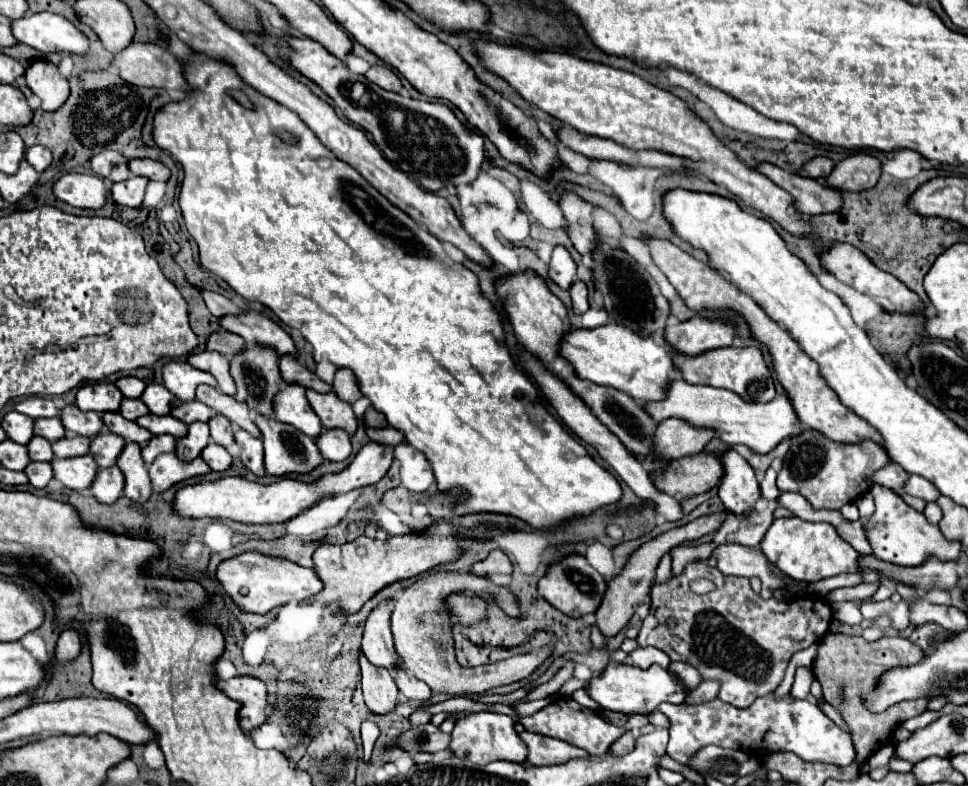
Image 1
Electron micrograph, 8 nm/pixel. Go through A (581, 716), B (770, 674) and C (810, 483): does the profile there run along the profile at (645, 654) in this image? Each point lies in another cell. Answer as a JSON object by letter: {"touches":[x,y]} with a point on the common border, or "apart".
{"A":"apart","B":{"touches":[659,650]},"C":"apart"}

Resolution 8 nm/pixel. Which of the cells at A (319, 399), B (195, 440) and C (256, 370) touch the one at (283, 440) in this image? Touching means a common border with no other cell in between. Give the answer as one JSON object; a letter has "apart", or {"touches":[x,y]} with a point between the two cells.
{"A":"apart","B":"apart","C":{"touches":[262,414]}}

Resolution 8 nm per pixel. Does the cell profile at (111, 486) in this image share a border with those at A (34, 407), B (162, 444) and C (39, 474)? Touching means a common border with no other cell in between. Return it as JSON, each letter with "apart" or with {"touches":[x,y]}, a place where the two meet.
{"A":"apart","B":"apart","C":"apart"}

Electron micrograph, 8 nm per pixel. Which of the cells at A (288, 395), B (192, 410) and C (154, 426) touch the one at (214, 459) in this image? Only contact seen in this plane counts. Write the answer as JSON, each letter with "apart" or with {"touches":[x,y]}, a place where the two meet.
{"A":"apart","B":"apart","C":"apart"}

